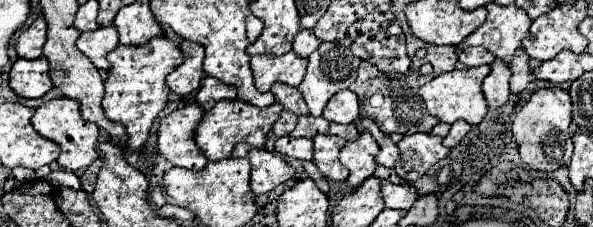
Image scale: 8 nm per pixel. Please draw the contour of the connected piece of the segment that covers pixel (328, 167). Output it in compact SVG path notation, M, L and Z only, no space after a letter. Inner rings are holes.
M317 135L313 139L315 143L315 153L313 153L313 163L321 169L321 173L331 179L331 181L343 181L347 179L347 169L339 161L339 151L347 143L341 137L335 135Z

